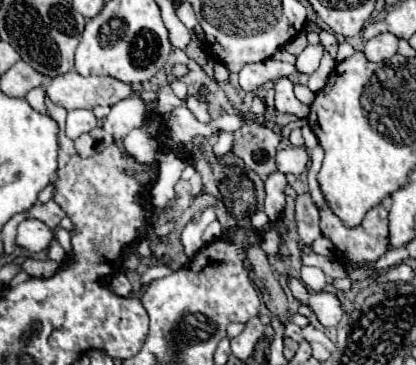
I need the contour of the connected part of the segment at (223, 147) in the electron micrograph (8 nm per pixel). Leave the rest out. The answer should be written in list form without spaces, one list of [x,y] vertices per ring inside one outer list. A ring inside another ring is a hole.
[[[226,133],[226,135],[220,137],[220,139],[216,141],[216,145],[214,145],[214,153],[216,153],[216,157],[222,157],[222,155],[226,155],[226,153],[232,149],[234,135],[232,135],[232,133]],[[226,135],[230,135],[230,139],[226,139]]]

